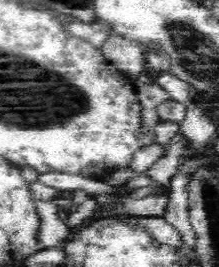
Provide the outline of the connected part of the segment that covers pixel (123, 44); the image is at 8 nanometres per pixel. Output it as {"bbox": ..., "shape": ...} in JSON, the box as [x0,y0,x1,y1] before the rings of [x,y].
{"bbox":[98,33,147,79],"shape":[[[109,33],[98,47],[102,56],[118,72],[136,79],[139,71],[147,70],[144,48],[115,33]]]}

